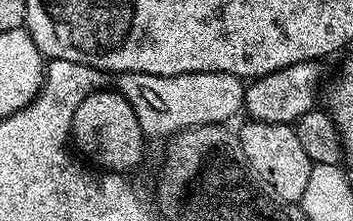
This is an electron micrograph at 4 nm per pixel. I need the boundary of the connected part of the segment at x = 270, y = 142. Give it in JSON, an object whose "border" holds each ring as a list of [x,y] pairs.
{"border":[[[251,119],[245,122],[245,125],[238,129],[238,136],[253,174],[279,200],[298,203],[306,191],[306,182],[310,179],[313,163],[306,155],[306,147],[302,147],[302,139],[298,139],[295,128],[288,123],[266,123]]]}

